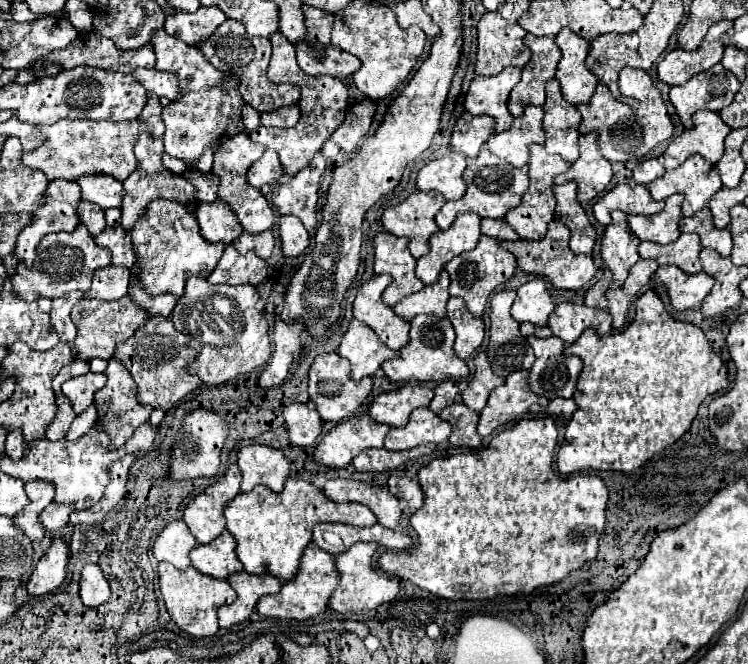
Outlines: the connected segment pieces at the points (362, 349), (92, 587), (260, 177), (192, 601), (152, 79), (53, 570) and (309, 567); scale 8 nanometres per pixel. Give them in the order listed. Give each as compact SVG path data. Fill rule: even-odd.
M356 319L350 323L338 353L350 361L354 379L372 377L386 359L398 357L398 351L386 349L386 345L378 345L374 331Z
M90 563L80 575L80 599L86 607L98 607L110 599L110 585L98 565Z
M268 149L252 167L248 173L250 185L262 189L264 185L276 185L284 177L284 169L280 165L278 153L274 149Z
M160 563L158 577L160 577L162 597L166 601L166 609L170 617L176 621L176 625L182 631L190 633L192 637L212 637L218 631L218 619L216 619L218 607L230 605L236 599L236 593L228 581L208 577L194 567L180 571L170 563Z
M138 67L132 77L148 91L148 95L156 97L168 97L170 101L176 101L180 97L178 91L178 77L168 71L158 71L158 69L142 69Z
M54 537L52 547L42 555L36 569L26 581L26 591L30 597L40 597L58 589L66 577L66 565L70 549L64 545L60 537Z
M310 545L306 549L306 553L302 555L300 571L298 571L296 579L290 583L284 583L276 595L262 597L262 601L258 601L258 605L256 605L256 609L264 617L276 617L276 619L288 619L288 621L290 619L296 619L296 621L314 619L318 613L322 613L328 607L328 601L330 601L332 593L336 591L338 583L340 583L340 573L336 569L334 555L318 549L316 545Z

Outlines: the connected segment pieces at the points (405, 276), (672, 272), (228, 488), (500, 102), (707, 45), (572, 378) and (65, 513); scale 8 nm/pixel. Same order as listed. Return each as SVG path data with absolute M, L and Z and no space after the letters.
M378 233L374 237L374 255L376 255L374 271L390 273L394 277L394 281L382 295L386 305L394 307L400 299L424 289L424 283L414 275L416 259L410 255L406 237Z
M662 265L658 273L654 273L652 281L656 285L664 283L668 287L668 295L676 311L686 311L686 309L696 309L696 307L700 309L704 297L714 287L714 277L706 273L690 275L676 265Z
M230 465L224 479L220 479L188 503L184 511L184 523L198 543L212 543L226 529L224 507L240 493L240 481L242 473L238 465Z
M506 67L494 77L476 77L470 83L464 107L470 115L490 115L494 118L494 132L510 129L514 117L508 111L508 95L520 81L522 67Z
M728 19L714 23L698 51L682 51L682 49L670 51L658 63L658 79L672 87L684 85L696 73L708 71L712 65L720 63L724 55L724 45L720 41L720 35L730 27L732 27L732 21Z
M532 335L528 337L528 343L536 355L528 377L532 391L546 399L570 399L576 391L576 381L582 371L582 359L574 355L562 355L564 345L558 337L538 339Z
M52 503L48 505L42 515L40 515L40 521L44 525L44 529L48 533L56 531L56 529L62 529L68 525L68 517L70 513L74 511L74 505L58 505L58 503Z

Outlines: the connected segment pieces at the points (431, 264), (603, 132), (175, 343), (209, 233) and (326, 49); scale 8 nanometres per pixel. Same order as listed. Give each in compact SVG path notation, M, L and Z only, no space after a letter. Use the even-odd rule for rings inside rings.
M464 213L454 221L450 231L438 231L434 239L430 239L430 253L418 259L418 277L426 285L434 285L438 281L440 271L448 261L464 251L472 251L480 239L480 221L476 213Z
M650 79L650 97L640 101L638 107L630 107L630 105L618 101L610 93L610 89L604 83L600 83L592 101L586 105L580 105L578 111L582 113L580 133L596 133L602 155L612 163L638 161L638 159L646 157L646 153L650 153L658 143L670 139L674 133L674 125L672 125L666 105L664 105L662 93L660 93L658 85L652 83L652 79ZM616 125L620 125L620 129L616 129Z
M152 317L128 341L116 347L116 357L126 365L126 369L130 369L138 385L140 405L168 411L202 385L202 381L188 371L188 365L198 357L198 353L186 343L190 343L190 339L174 329L172 319Z
M216 199L214 203L200 201L196 205L196 219L200 223L202 235L210 243L222 241L222 243L230 245L244 231L238 217L236 217L236 213L222 199Z
M304 5L302 11L306 17L308 33L306 41L302 45L296 45L300 69L308 75L332 75L338 79L346 79L354 71L358 71L360 67L358 57L330 43L334 15L310 5Z

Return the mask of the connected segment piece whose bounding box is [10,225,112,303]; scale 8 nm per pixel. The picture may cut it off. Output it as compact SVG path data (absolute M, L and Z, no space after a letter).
M78 225L78 229L74 229L72 233L60 231L60 233L48 233L46 237L40 239L38 247L36 247L36 259L32 263L32 267L16 267L16 273L10 277L12 281L12 291L18 293L24 301L32 303L38 297L48 297L48 299L58 299L70 291L86 291L90 289L92 283L92 275L102 269L108 267L112 261L110 251L102 249L94 243L94 237L88 233L86 225Z

